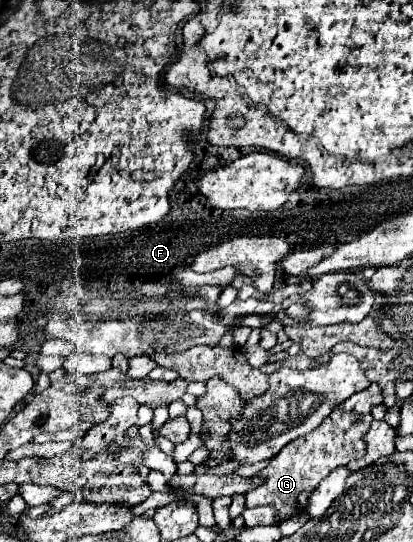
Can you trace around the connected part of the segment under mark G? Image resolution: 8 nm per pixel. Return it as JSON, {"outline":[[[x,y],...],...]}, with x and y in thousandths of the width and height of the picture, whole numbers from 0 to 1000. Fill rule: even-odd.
{"outline":[[[893,710],[893,718],[855,725],[831,744],[816,744],[806,751],[806,758],[782,773],[782,780],[763,795],[695,817],[656,847],[656,854],[627,873],[627,880],[637,880],[642,891],[603,906],[603,910],[617,910],[617,921],[613,921],[613,913],[598,913],[603,935],[661,932],[666,935],[666,965],[680,965],[680,961],[695,961],[724,946],[738,946],[738,939],[748,932],[748,917],[777,884],[787,884],[806,865],[835,862],[845,851],[874,847],[884,839],[879,803],[889,799],[889,792],[903,777],[898,751],[918,747],[918,740],[927,740],[918,714]],[[864,766],[874,766],[874,777],[860,773]]]}

